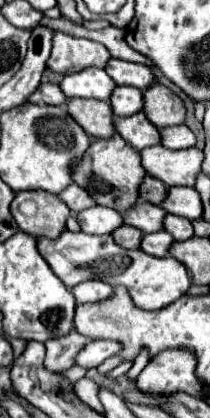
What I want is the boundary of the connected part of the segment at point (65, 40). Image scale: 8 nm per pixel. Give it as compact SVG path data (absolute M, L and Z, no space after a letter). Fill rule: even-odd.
M53 31L53 49L47 59L47 67L53 73L73 75L91 65L103 69L107 61L109 51L105 45L91 39L79 39L61 31Z

